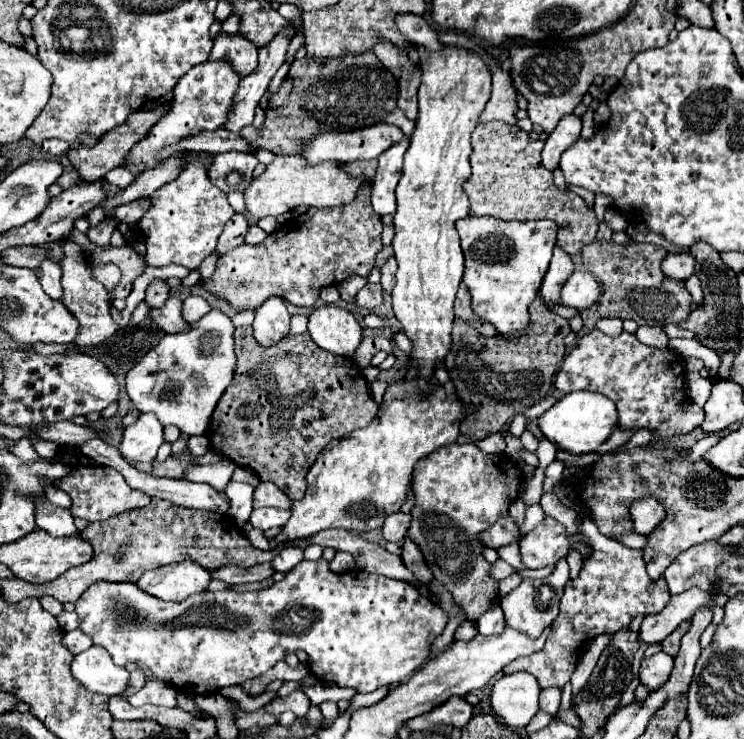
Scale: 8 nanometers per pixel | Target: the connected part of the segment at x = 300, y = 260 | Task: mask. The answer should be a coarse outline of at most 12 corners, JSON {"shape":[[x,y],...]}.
{"shape":[[370,188],[308,208],[218,258],[204,286],[236,310],[314,306],[382,250]]}

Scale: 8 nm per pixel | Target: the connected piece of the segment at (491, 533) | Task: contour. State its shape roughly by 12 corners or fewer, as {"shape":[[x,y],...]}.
{"shape":[[500,518],[480,538],[488,548],[518,542],[522,534],[512,518]]}

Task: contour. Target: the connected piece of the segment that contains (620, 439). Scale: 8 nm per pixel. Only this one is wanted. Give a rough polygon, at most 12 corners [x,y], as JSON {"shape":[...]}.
{"shape":[[616,428],[596,450],[600,454],[620,448],[632,438],[628,430]]}

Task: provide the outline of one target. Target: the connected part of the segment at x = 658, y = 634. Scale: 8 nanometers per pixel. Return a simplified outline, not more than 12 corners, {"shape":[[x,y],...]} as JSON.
{"shape":[[700,588],[670,598],[668,606],[646,616],[640,638],[664,640],[700,606],[725,606],[722,594]]}

